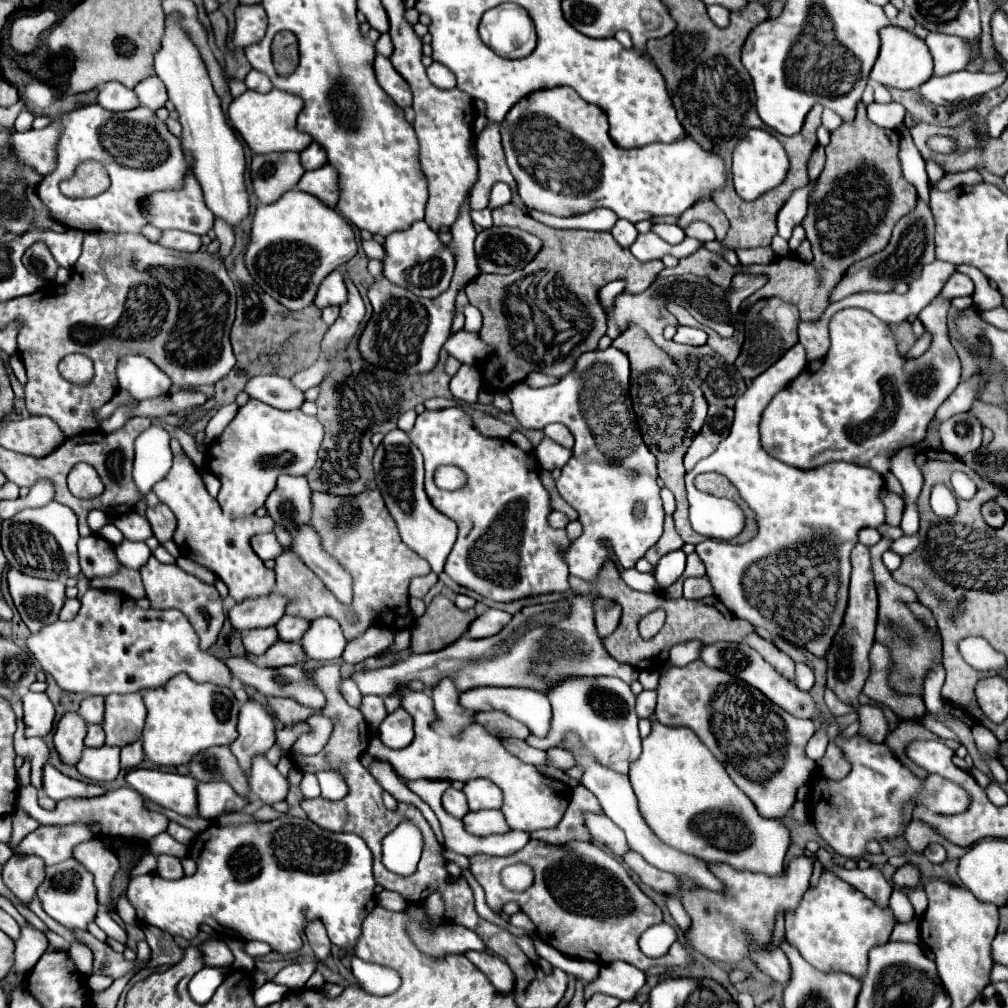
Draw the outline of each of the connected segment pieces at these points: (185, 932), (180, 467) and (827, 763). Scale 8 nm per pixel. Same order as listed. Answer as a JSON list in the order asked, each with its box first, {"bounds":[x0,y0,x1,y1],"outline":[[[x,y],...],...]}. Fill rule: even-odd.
[{"bounds":[114,814,376,954],"outline":[[[284,814],[272,822],[242,824],[242,826],[210,826],[200,833],[195,841],[199,845],[196,874],[166,880],[158,874],[136,876],[129,883],[132,870],[132,854],[118,852],[122,864],[114,880],[114,904],[118,896],[127,890],[128,900],[136,908],[138,920],[160,928],[172,936],[182,936],[187,940],[196,937],[202,922],[206,922],[220,936],[230,937],[233,934],[242,936],[246,941],[268,942],[276,952],[288,954],[296,952],[302,946],[302,930],[308,920],[320,918],[328,926],[330,942],[346,952],[354,952],[356,942],[362,932],[362,922],[376,906],[374,894],[374,876],[372,876],[372,854],[366,842],[356,834],[334,834],[322,830],[310,820],[302,820],[290,814]]]},{"bounds":[154,456,276,602],"outline":[[[174,456],[174,464],[164,480],[160,480],[154,488],[154,494],[158,496],[160,502],[170,506],[170,510],[178,518],[178,528],[174,534],[174,542],[178,544],[180,552],[184,556],[194,558],[202,566],[210,568],[218,578],[222,578],[228,586],[228,594],[236,600],[242,602],[246,598],[256,598],[256,596],[266,596],[272,592],[276,578],[274,572],[264,566],[264,562],[256,556],[256,552],[250,546],[250,538],[256,534],[272,532],[274,520],[270,516],[258,518],[258,516],[244,516],[230,520],[222,514],[220,504],[216,498],[212,498],[196,472],[194,464],[186,456]]]},{"bounds":[818,752,850,780],"outline":[[[830,752],[818,762],[818,768],[824,776],[832,780],[842,780],[850,772],[850,762],[846,762],[842,752]]]}]

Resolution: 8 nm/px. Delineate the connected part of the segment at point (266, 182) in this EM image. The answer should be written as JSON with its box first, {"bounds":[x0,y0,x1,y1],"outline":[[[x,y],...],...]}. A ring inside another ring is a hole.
{"bounds":[252,152,306,204],"outline":[[[272,152],[272,154],[254,154],[252,156],[252,184],[254,184],[256,196],[262,204],[272,204],[284,192],[292,190],[304,172],[306,170],[300,164],[298,152]]]}

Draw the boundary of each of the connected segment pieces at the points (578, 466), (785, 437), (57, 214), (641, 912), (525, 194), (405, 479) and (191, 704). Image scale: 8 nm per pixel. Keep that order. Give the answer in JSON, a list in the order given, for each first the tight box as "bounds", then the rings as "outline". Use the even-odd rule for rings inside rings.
[{"bounds":[508,346,664,582],"outline":[[[614,346],[606,350],[584,352],[582,356],[578,356],[572,372],[560,378],[560,382],[546,388],[530,388],[526,382],[516,382],[512,384],[512,388],[508,388],[508,396],[512,400],[512,412],[524,428],[542,430],[546,424],[560,422],[566,424],[574,434],[576,444],[572,448],[572,457],[556,480],[560,496],[572,508],[576,508],[576,512],[580,514],[578,520],[584,526],[584,534],[564,550],[564,560],[570,568],[570,574],[586,582],[596,582],[598,570],[610,558],[610,550],[614,552],[616,564],[620,568],[634,568],[634,564],[646,554],[646,550],[654,546],[662,536],[664,510],[660,500],[660,486],[656,484],[656,456],[646,448],[636,424],[636,414],[632,410],[628,356]],[[602,540],[610,544],[610,550],[604,548]]]},{"bounds":[760,296,960,474],"outline":[[[936,296],[920,312],[920,318],[924,318],[924,326],[928,328],[928,332],[932,332],[932,346],[920,358],[900,356],[890,326],[876,318],[872,312],[860,308],[846,308],[844,312],[836,312],[830,320],[828,354],[820,360],[808,362],[800,376],[796,376],[796,380],[792,380],[782,392],[778,392],[764,410],[760,422],[764,450],[776,460],[800,470],[818,468],[832,460],[844,460],[886,474],[890,470],[890,456],[894,456],[900,448],[916,446],[924,440],[934,412],[960,384],[960,360],[948,340],[946,328],[948,310],[950,300]]]},{"bounds":[36,104,188,232],"outline":[[[90,104],[82,106],[66,116],[60,116],[64,130],[62,138],[58,142],[58,166],[52,174],[48,174],[38,186],[36,194],[42,200],[42,204],[52,212],[52,218],[60,224],[66,224],[66,228],[82,230],[82,232],[140,232],[148,220],[142,210],[142,202],[152,194],[152,192],[162,192],[162,190],[180,190],[184,184],[184,176],[188,172],[188,162],[184,158],[184,152],[180,148],[180,140],[170,134],[166,128],[166,122],[158,120],[156,112],[140,106],[128,112],[108,112],[106,108],[100,108],[100,104]],[[84,160],[96,160],[102,162],[102,166],[108,168],[110,174],[110,188],[104,194],[98,194],[94,198],[80,198],[72,200],[64,196],[58,188],[58,184],[74,174],[74,168],[78,162]]]},{"bounds":[470,840,692,970],"outline":[[[530,840],[512,856],[476,854],[470,858],[470,866],[472,874],[486,892],[488,906],[494,912],[500,912],[506,902],[518,902],[522,912],[532,920],[532,924],[536,924],[536,936],[564,956],[600,964],[624,960],[640,970],[692,962],[686,945],[679,941],[675,941],[668,954],[660,958],[648,958],[640,952],[640,934],[662,922],[662,910],[654,904],[652,914],[652,900],[640,888],[636,890],[636,884],[628,876],[626,868],[594,842],[572,842],[562,848],[540,840]],[[520,862],[534,870],[534,882],[524,892],[514,892],[502,884],[500,872],[506,866]]]},{"bounds":[500,86,726,224],"outline":[[[568,86],[538,90],[522,98],[508,112],[504,122],[500,122],[500,134],[508,168],[516,180],[522,202],[530,208],[556,216],[586,214],[594,208],[610,208],[616,212],[618,218],[624,218],[632,224],[654,216],[680,216],[698,200],[712,200],[712,194],[716,190],[722,190],[726,184],[724,158],[700,148],[700,144],[696,144],[696,140],[692,140],[690,136],[684,136],[672,144],[656,142],[654,146],[632,150],[624,150],[616,144],[612,146],[606,112],[582,100]]]},{"bounds":[374,428,456,574],"outline":[[[394,428],[388,432],[382,440],[382,444],[376,450],[374,456],[374,472],[376,472],[376,484],[380,494],[384,496],[386,508],[392,514],[392,518],[398,524],[402,540],[428,564],[432,566],[432,572],[440,574],[444,570],[444,562],[456,542],[456,524],[438,512],[426,492],[424,492],[424,464],[420,450],[412,444],[410,436],[402,430]]]},{"bounds":[142,674,240,764],"outline":[[[178,674],[166,686],[146,690],[144,704],[148,708],[148,718],[142,732],[142,742],[146,758],[154,764],[188,764],[194,754],[210,746],[230,744],[236,738],[240,704],[230,688],[220,688],[216,684],[198,684],[186,674]]]}]

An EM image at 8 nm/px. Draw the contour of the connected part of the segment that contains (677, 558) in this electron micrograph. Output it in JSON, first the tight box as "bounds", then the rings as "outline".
{"bounds":[654,550,686,588],"outline":[[[676,550],[676,552],[666,554],[666,556],[658,562],[658,566],[656,566],[656,570],[654,570],[654,576],[656,576],[656,580],[660,582],[660,586],[662,586],[662,588],[668,588],[670,584],[674,584],[674,582],[682,576],[684,564],[686,564],[686,554],[684,554],[682,550]]]}

